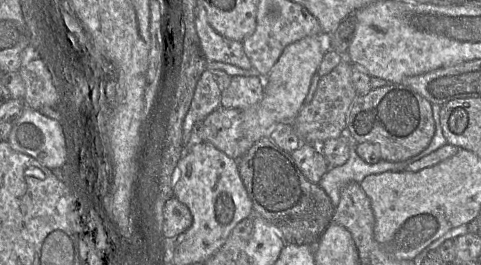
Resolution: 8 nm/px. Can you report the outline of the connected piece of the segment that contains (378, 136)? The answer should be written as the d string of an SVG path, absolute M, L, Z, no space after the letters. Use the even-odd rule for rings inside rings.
M403 84L371 89L354 99L347 128L356 143L368 142L380 151L381 160L400 162L422 152L435 133L431 103Z

